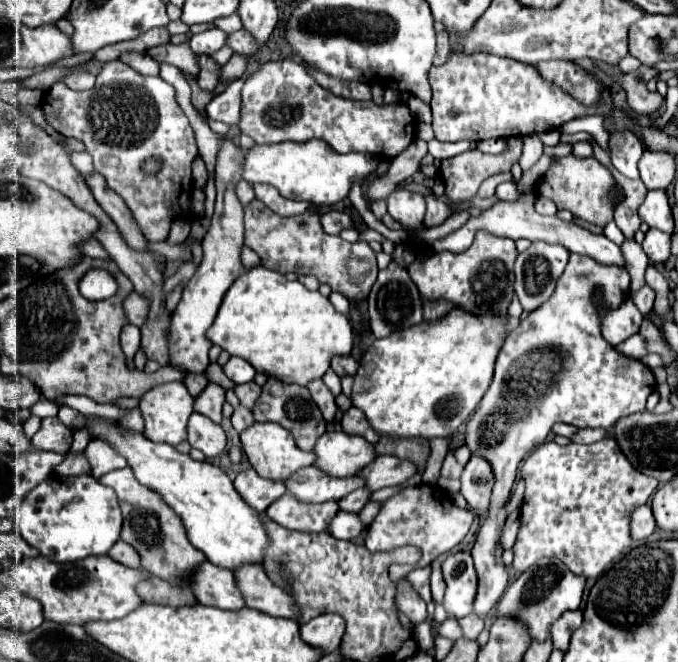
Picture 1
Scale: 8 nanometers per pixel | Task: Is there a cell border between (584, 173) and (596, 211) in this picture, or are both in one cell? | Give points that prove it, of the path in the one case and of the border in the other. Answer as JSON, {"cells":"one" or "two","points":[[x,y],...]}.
{"cells":"one","points":[[591,192]]}

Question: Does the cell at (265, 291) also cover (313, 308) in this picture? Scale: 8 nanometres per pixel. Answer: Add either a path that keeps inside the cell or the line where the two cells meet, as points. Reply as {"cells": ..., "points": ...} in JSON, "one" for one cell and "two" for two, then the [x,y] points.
{"cells":"one","points":[[289,296]]}

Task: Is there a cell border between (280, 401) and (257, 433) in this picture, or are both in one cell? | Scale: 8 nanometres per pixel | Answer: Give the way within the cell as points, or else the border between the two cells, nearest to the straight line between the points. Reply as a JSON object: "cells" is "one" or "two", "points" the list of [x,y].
{"cells":"two","points":[[256,420],[279,424],[293,435],[296,444],[303,451],[312,452]]}

